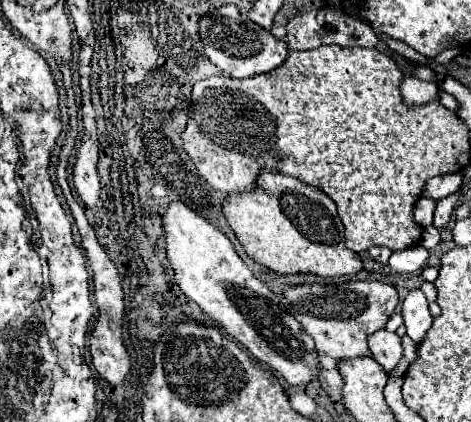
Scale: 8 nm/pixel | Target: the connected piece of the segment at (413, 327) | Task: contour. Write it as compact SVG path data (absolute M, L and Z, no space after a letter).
M414 289L404 297L402 315L408 329L408 337L412 337L416 343L424 341L428 329L432 327L432 315L428 311L428 301L420 289Z

